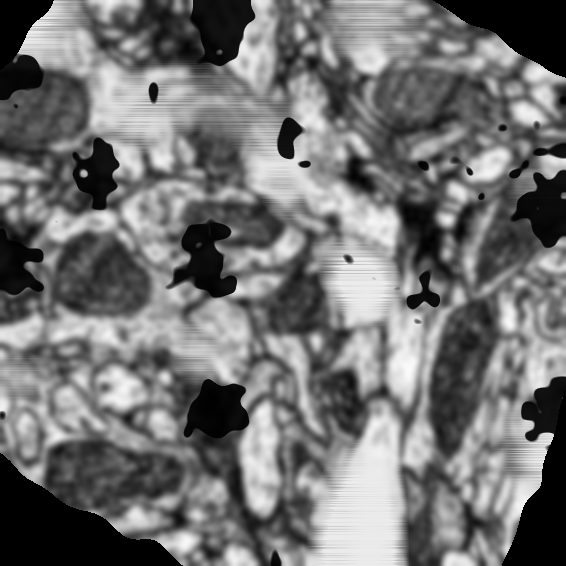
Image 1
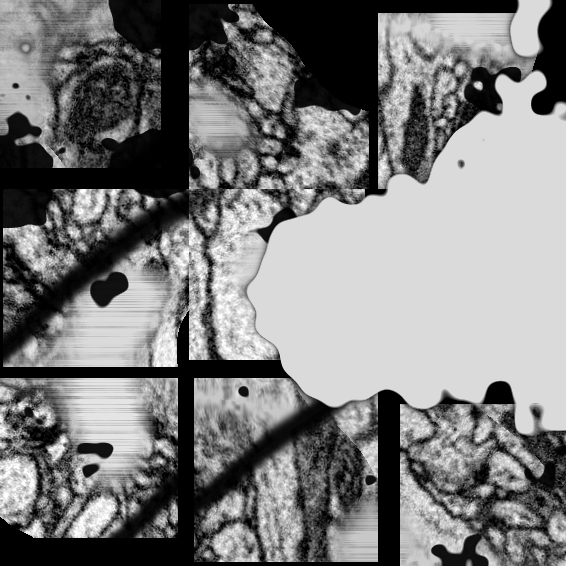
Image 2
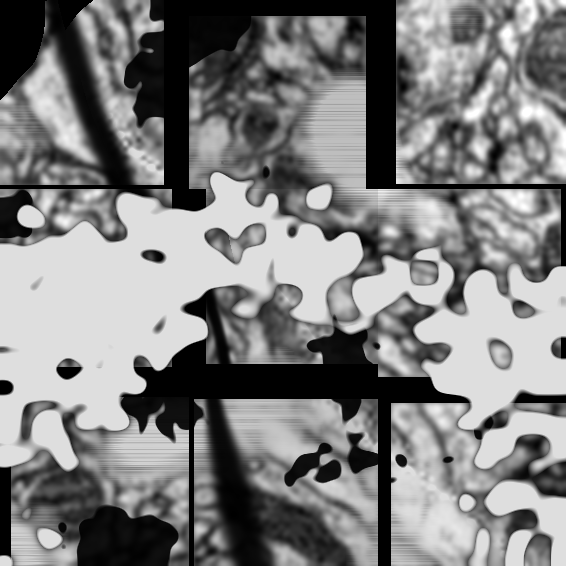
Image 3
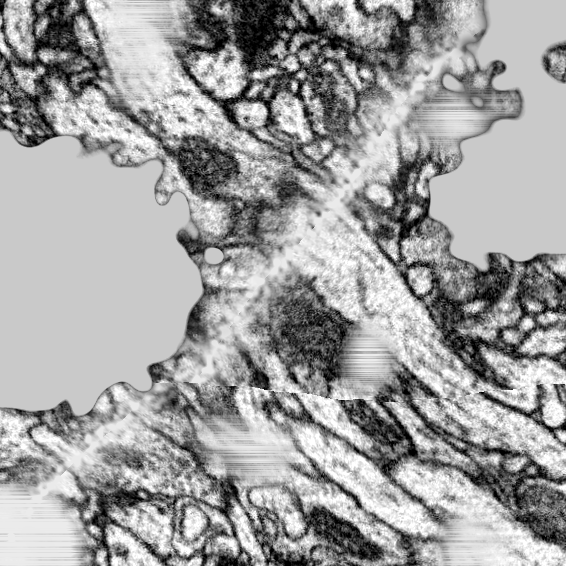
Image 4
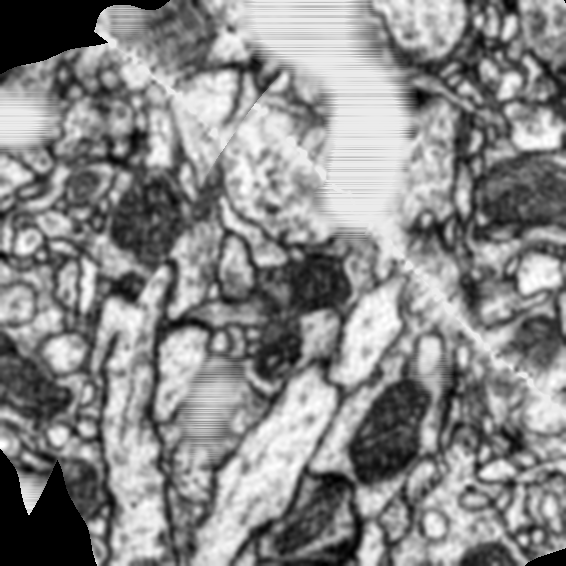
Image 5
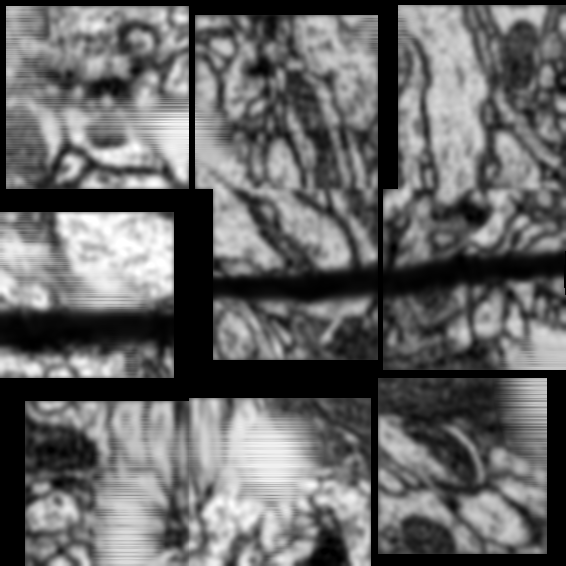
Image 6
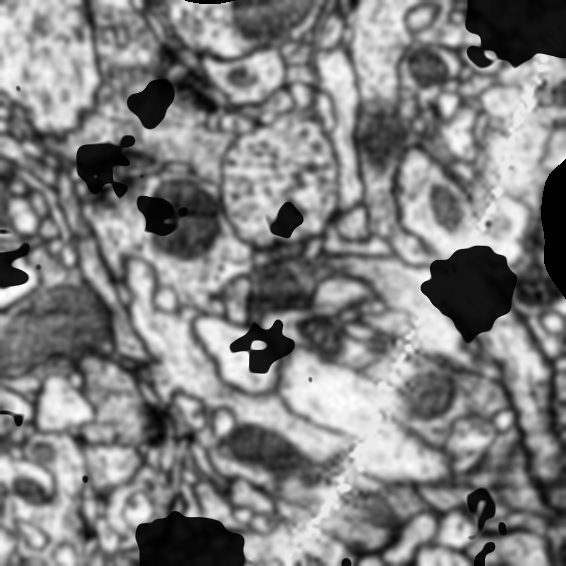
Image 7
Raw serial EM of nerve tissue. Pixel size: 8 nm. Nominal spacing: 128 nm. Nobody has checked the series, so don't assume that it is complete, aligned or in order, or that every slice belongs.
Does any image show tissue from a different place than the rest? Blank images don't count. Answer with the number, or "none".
none

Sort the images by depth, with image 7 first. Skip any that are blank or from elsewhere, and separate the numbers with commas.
7, 5, 1, 3, 4, 2, 6

